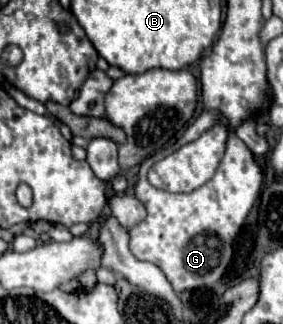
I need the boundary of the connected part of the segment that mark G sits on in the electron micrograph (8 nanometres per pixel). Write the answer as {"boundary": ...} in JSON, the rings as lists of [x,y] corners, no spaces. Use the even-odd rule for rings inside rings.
{"boundary":[[[233,133],[229,135],[227,151],[217,173],[209,183],[201,185],[193,193],[169,193],[153,187],[147,181],[147,171],[157,159],[159,153],[145,159],[139,167],[135,197],[145,203],[147,217],[129,231],[131,253],[139,261],[157,265],[177,293],[215,285],[225,275],[233,259],[234,241],[242,231],[255,199],[260,195],[263,171],[249,147]]]}

